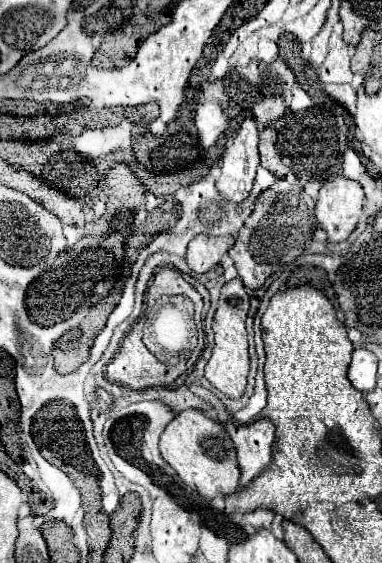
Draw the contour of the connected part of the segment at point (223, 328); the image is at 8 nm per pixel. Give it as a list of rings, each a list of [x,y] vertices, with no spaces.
[[[233,279],[221,287],[219,307],[213,319],[213,331],[215,331],[215,347],[213,355],[205,367],[207,381],[225,393],[229,399],[239,399],[245,393],[247,375],[249,375],[249,343],[247,343],[247,331],[245,331],[245,317],[249,311],[249,295],[245,293],[245,287],[241,279]]]

